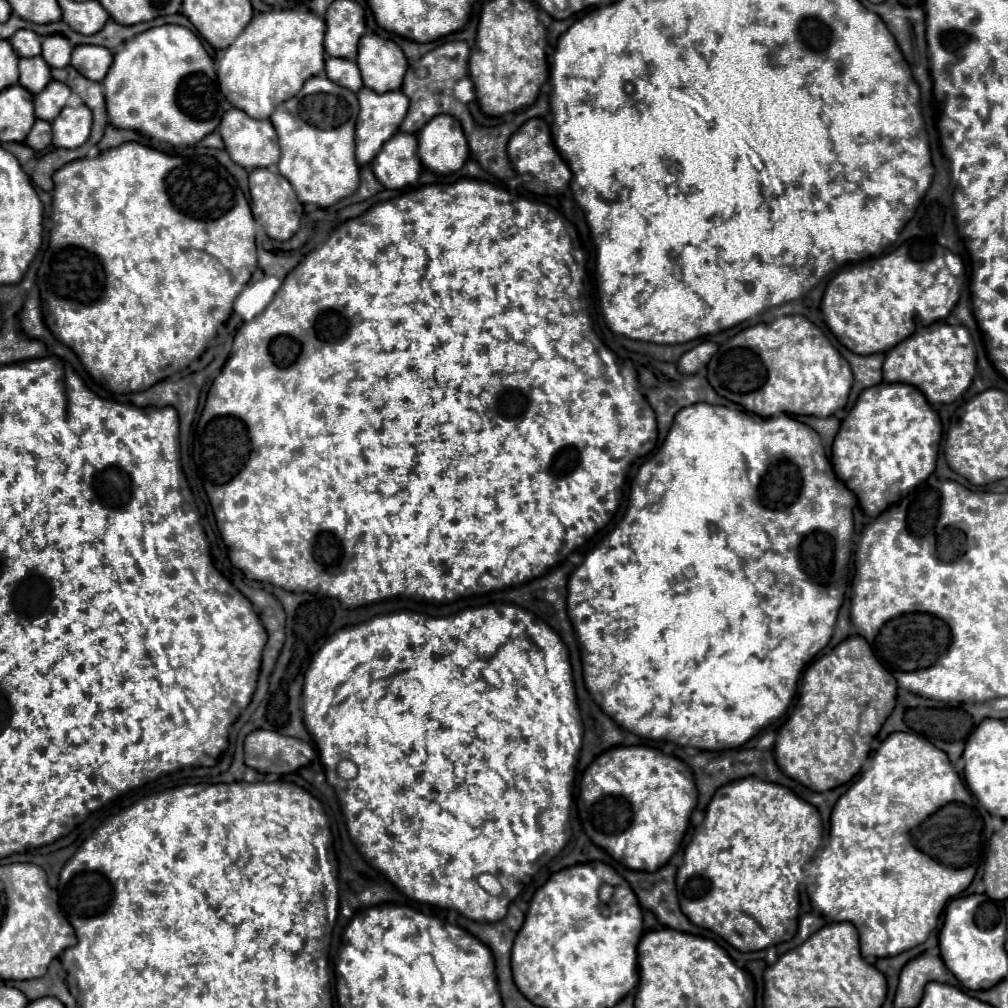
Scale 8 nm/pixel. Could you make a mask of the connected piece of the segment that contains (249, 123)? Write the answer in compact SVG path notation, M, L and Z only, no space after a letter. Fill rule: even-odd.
M231 108L223 114L223 120L217 128L225 142L225 150L229 152L231 160L245 170L253 168L273 168L279 162L279 144L277 144L277 132L269 120L255 120L247 116L239 108Z

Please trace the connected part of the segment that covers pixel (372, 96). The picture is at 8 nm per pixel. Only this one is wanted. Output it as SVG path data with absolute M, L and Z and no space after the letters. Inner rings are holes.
M361 88L357 92L359 98L359 118L357 118L357 128L355 128L355 158L357 164L369 164L379 148L399 130L399 124L403 122L407 108L409 108L409 100L401 90L395 92L385 92L385 94L377 94L369 88Z

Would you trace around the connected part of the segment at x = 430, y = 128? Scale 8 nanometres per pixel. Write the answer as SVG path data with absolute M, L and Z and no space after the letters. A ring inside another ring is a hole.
M439 114L429 120L419 130L417 140L423 166L435 174L453 174L469 158L467 138L461 124L449 114Z

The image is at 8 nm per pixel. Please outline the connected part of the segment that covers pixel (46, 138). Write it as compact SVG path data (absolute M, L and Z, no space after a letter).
M37 120L25 140L25 144L37 152L45 150L51 144L51 124L45 120Z

